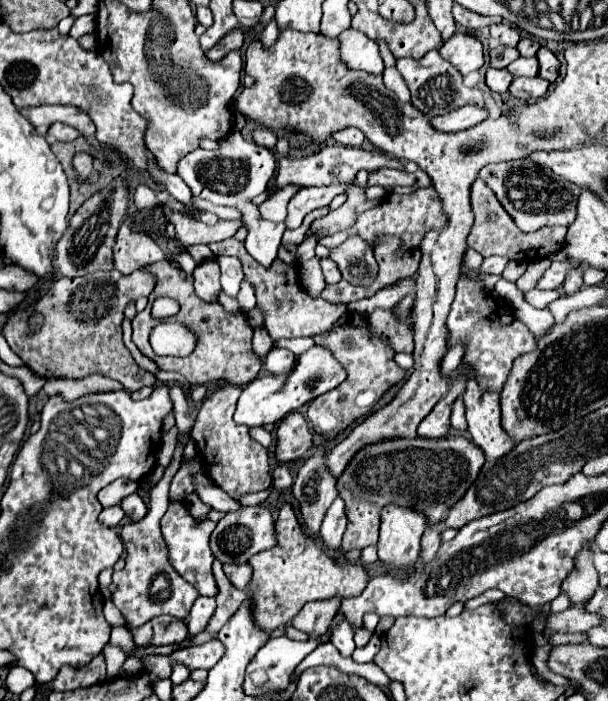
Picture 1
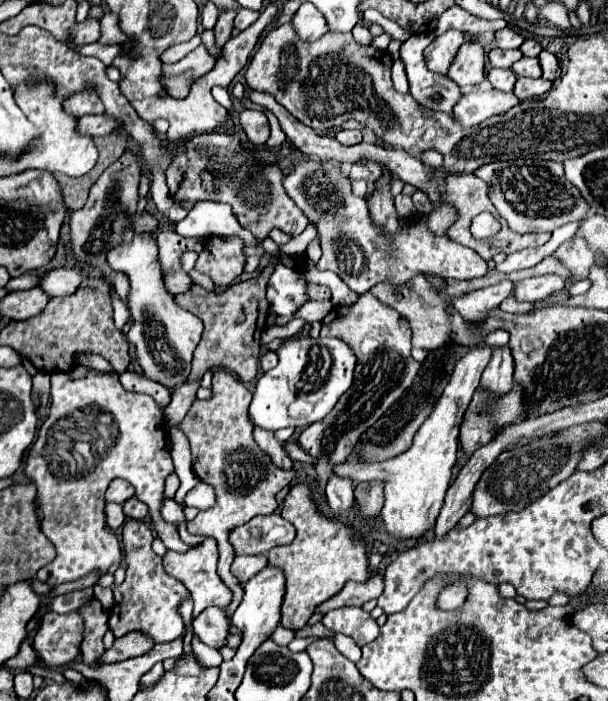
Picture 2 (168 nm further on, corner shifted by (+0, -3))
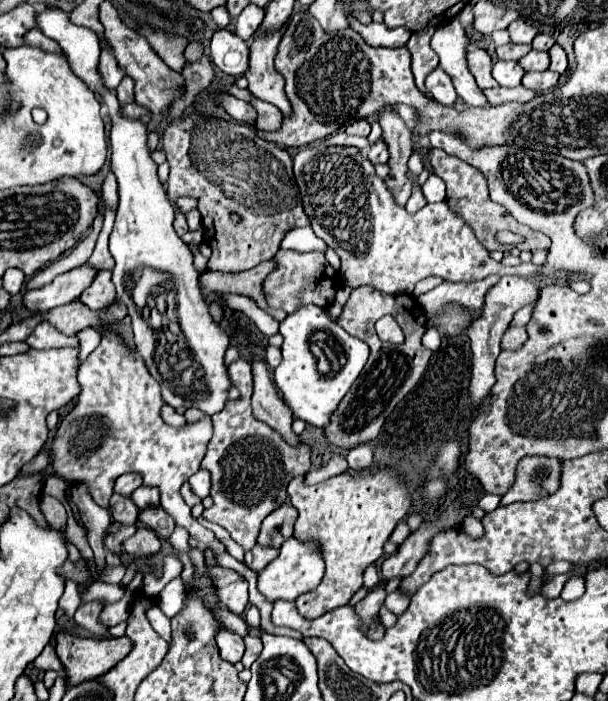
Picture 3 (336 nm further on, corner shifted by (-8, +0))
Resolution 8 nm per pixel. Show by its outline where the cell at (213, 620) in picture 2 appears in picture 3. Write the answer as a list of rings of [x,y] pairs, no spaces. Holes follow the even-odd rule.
[[[230,630],[218,632],[218,648],[220,648],[222,660],[226,660],[230,664],[240,662],[244,656],[244,640]]]

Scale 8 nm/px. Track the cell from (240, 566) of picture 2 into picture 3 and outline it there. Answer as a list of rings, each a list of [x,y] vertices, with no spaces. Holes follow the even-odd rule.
[[[256,544],[252,550],[246,552],[246,564],[248,564],[248,568],[252,568],[256,572],[262,572],[276,556],[278,556],[278,550]]]

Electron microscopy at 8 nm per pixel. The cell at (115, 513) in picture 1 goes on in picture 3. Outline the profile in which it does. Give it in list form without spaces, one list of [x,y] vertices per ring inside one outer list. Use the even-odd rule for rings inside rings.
[[[112,494],[112,498],[110,498],[110,514],[120,524],[134,524],[138,520],[140,510],[136,508],[136,504],[132,502],[130,496]]]

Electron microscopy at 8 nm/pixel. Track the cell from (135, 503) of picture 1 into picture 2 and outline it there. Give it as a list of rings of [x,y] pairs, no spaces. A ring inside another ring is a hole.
[[[132,497],[124,503],[124,513],[130,519],[144,519],[148,515],[148,505],[142,503],[138,497]]]

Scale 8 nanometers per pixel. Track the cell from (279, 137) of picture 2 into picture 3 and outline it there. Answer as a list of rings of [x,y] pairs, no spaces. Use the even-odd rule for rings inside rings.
[[[252,96],[252,100],[250,100],[250,104],[254,106],[254,110],[256,110],[256,114],[258,114],[258,118],[256,118],[256,128],[268,130],[268,132],[280,128],[280,124],[282,124],[282,112],[280,112],[276,106],[272,106],[272,104],[268,104],[268,102],[262,102],[262,100],[254,98],[254,96]]]

